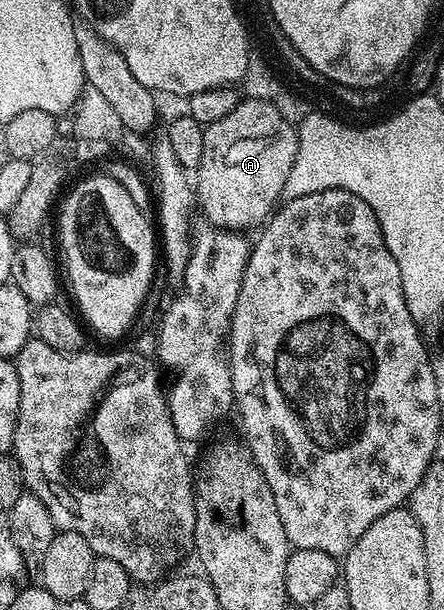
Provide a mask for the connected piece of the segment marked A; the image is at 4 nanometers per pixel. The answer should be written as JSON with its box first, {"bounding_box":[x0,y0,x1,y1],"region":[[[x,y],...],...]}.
{"bounding_box":[195,98,297,233],"region":[[[243,98],[225,118],[206,125],[203,137],[205,148],[201,150],[195,192],[204,218],[211,223],[208,225],[215,230],[238,233],[243,228],[258,229],[276,211],[284,195],[283,187],[297,158],[296,129],[273,105]]]}

